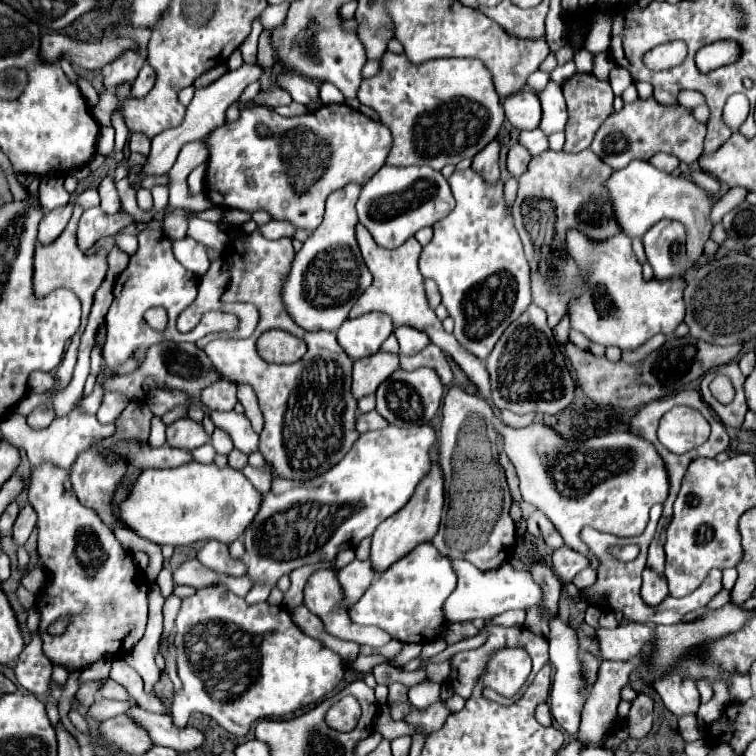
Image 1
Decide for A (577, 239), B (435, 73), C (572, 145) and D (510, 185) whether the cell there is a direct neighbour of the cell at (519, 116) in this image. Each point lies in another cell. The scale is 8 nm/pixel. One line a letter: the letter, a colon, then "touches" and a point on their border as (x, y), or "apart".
A: apart
B: touches (503, 109)
C: apart
D: apart

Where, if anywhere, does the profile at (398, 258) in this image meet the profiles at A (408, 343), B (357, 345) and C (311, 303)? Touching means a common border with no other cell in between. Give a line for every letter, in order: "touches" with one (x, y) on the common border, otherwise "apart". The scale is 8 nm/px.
A: touches (416, 328)
B: touches (375, 310)
C: touches (366, 266)

